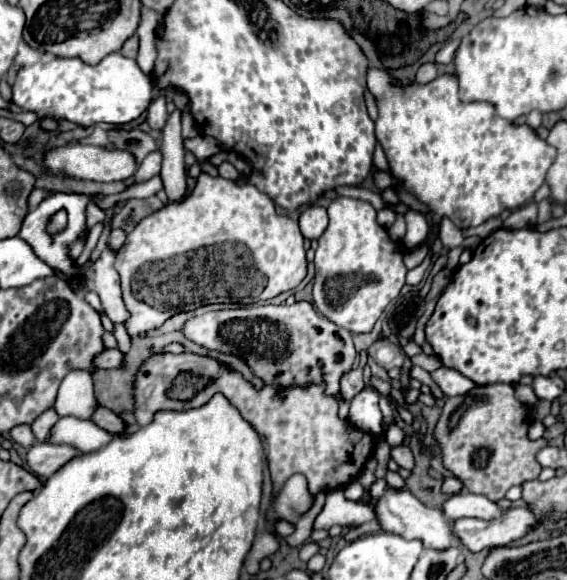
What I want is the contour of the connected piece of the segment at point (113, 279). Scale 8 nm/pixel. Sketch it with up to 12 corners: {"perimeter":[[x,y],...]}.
{"perimeter":[[101,259],[93,263],[95,291],[105,315],[125,323],[131,315],[123,305],[119,275]]}

